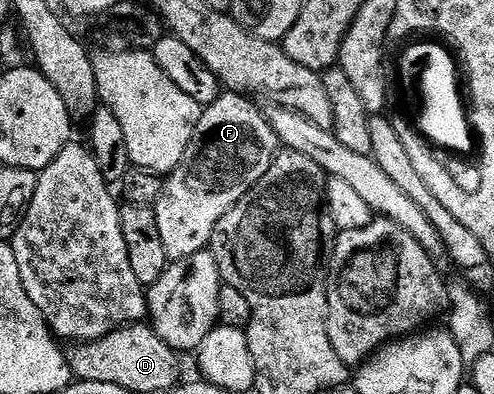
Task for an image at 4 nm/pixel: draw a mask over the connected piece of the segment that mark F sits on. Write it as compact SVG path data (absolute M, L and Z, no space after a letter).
M238 92L220 93L219 99L204 109L201 120L195 125L193 140L189 140L189 148L185 148L181 164L177 164L177 168L166 175L161 196L157 196L153 209L168 259L188 258L199 250L208 249L221 216L225 216L225 212L229 212L229 208L233 208L233 204L237 204L237 200L248 194L257 180L269 172L269 164L281 149L279 137L267 123L266 113L251 102L254 101L250 97Z

